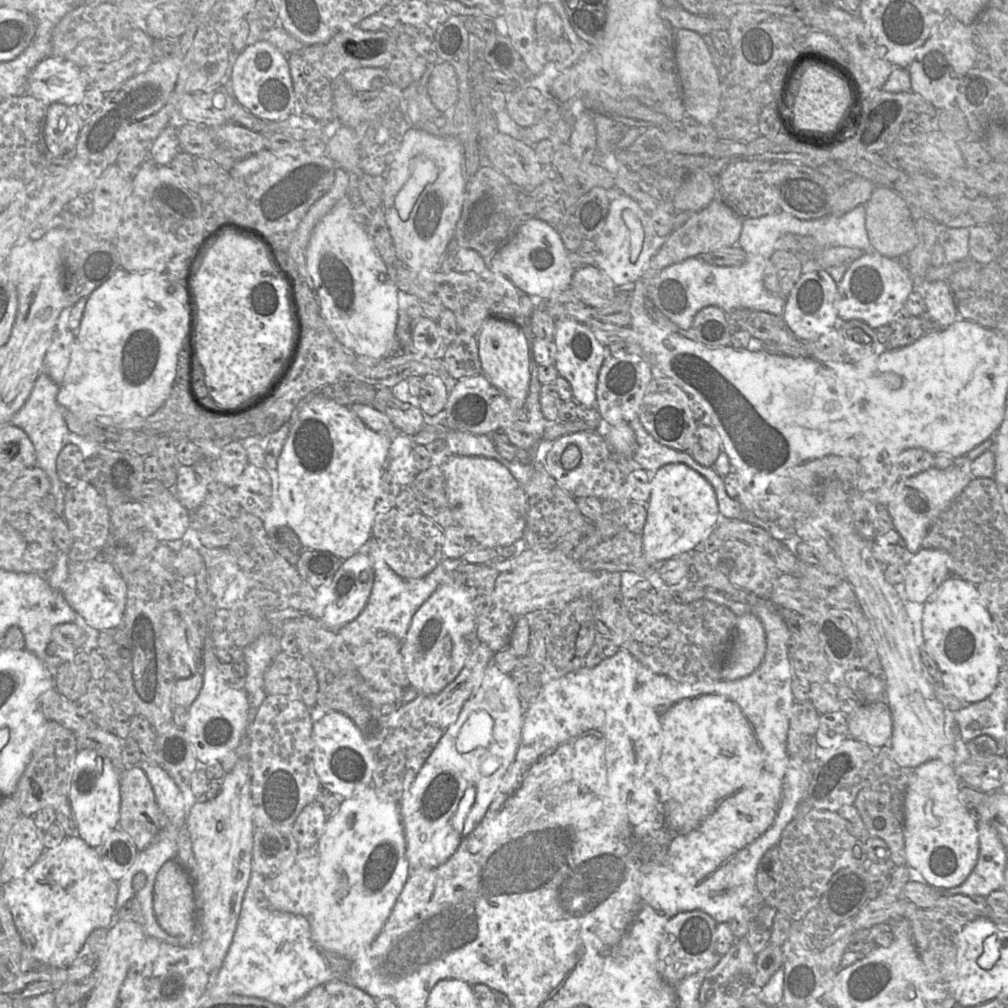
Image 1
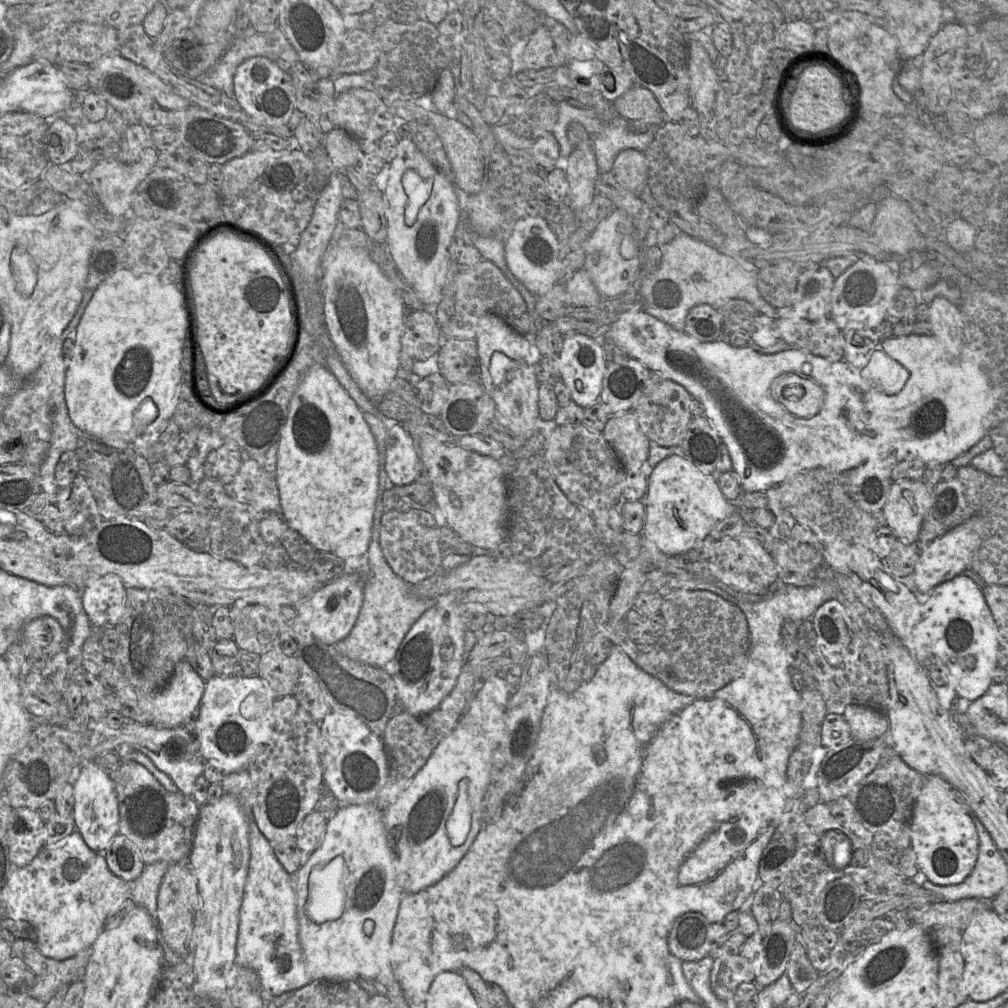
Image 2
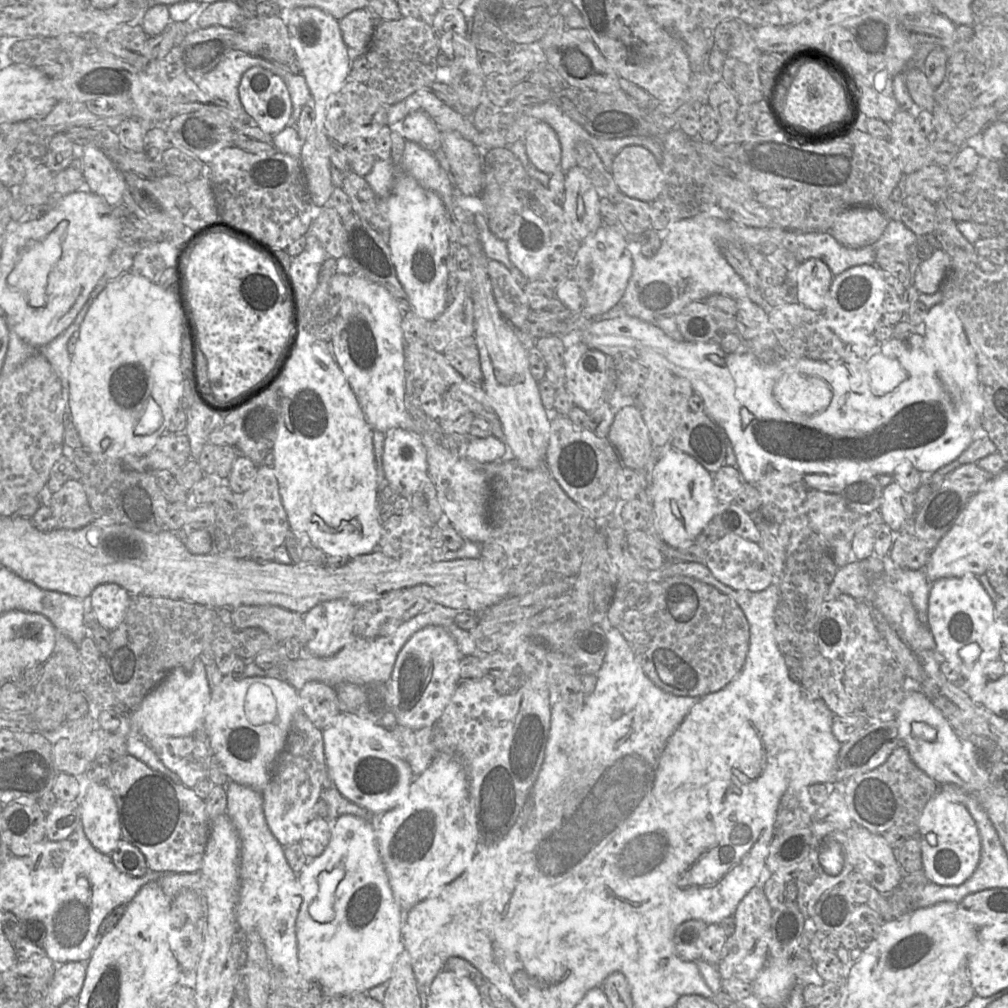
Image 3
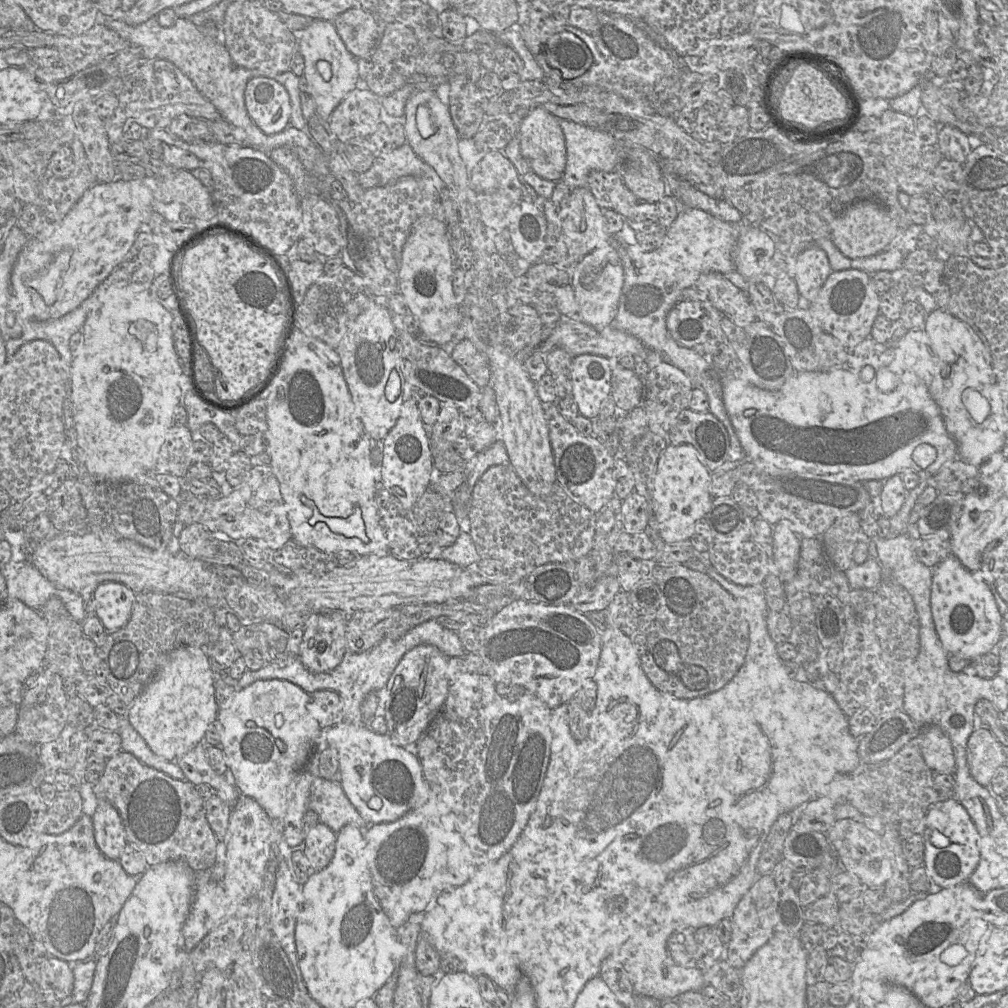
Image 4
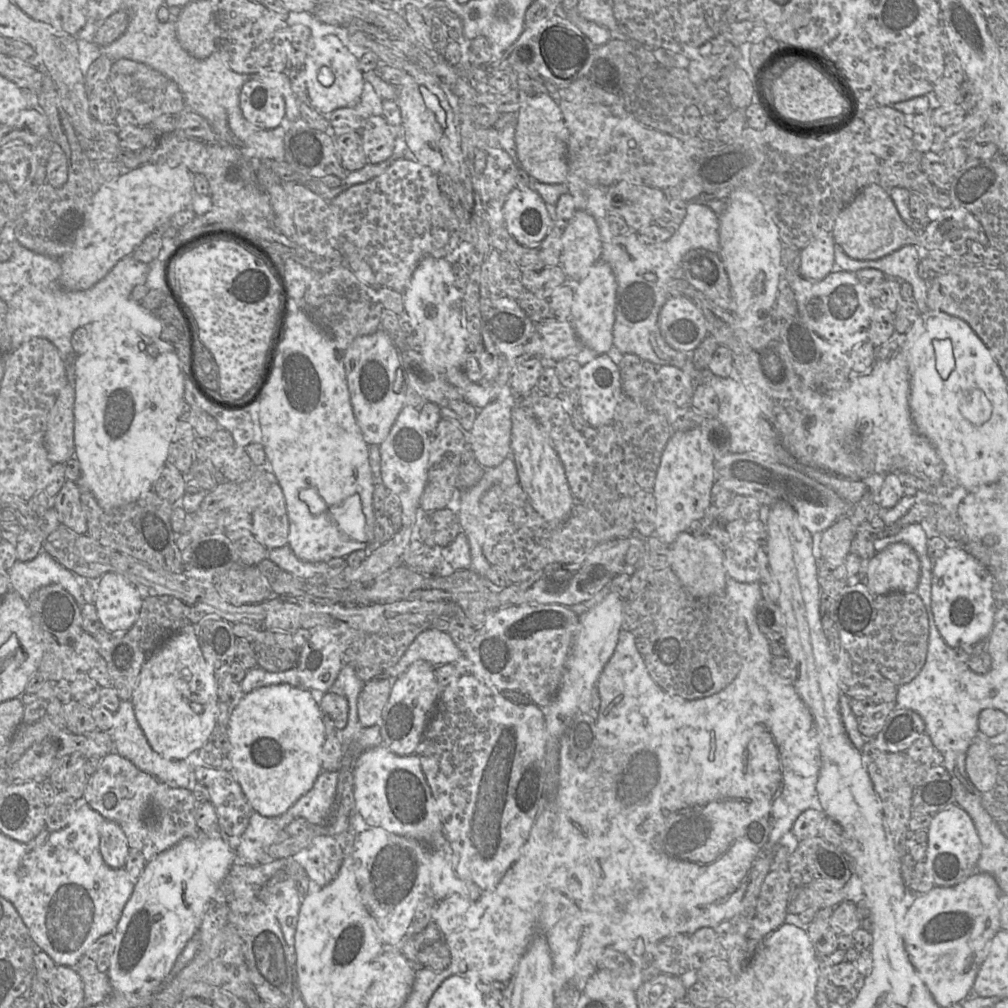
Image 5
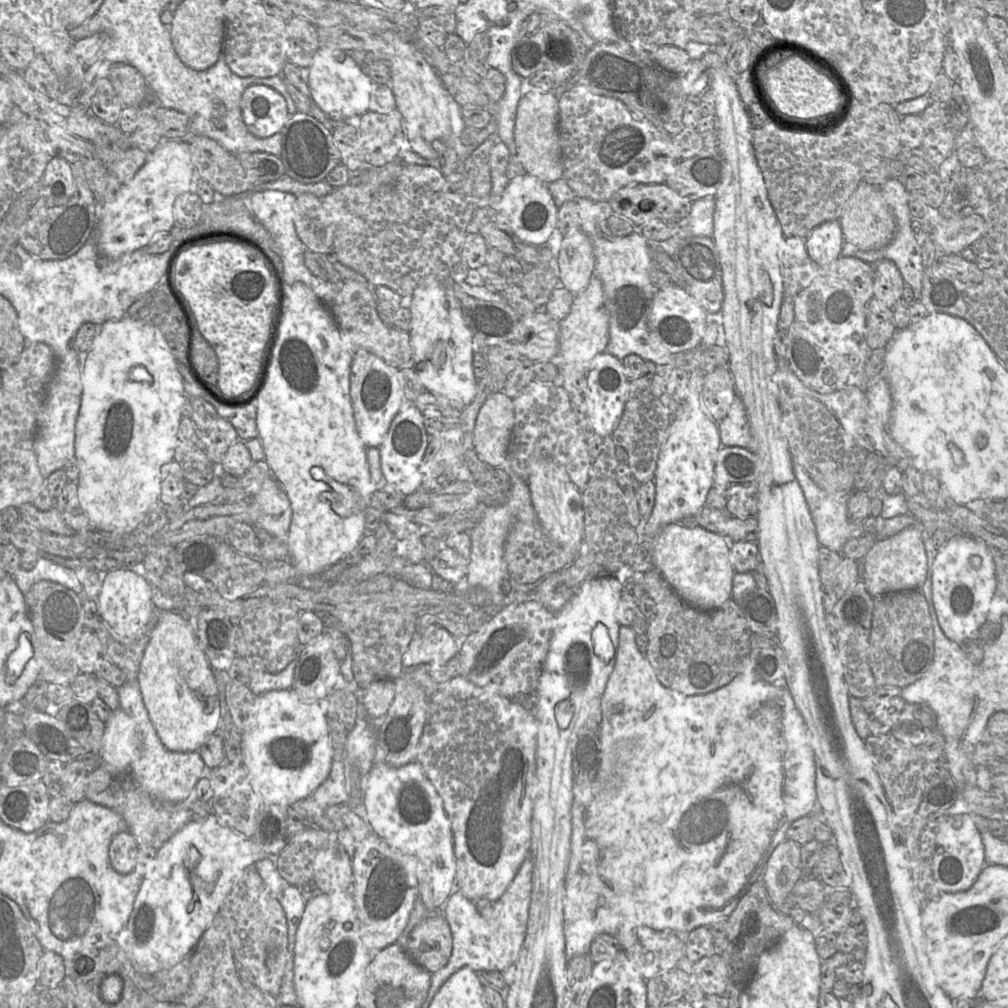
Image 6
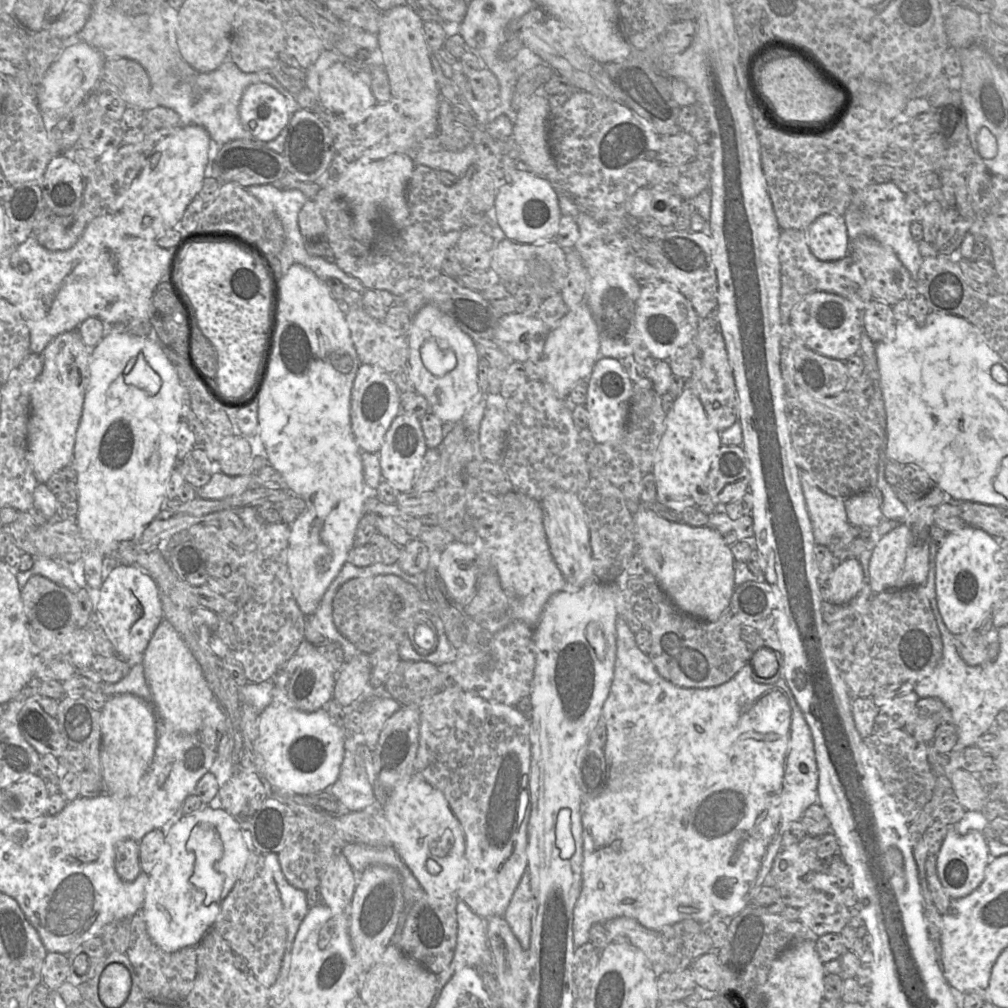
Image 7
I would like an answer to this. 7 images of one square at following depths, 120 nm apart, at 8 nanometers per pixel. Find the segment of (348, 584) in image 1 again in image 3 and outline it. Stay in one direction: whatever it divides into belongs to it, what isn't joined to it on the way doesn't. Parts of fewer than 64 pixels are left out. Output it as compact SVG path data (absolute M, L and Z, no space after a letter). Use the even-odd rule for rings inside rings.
M343 599L321 602L303 615L307 634L305 651L317 657L339 652L353 635L356 607Z

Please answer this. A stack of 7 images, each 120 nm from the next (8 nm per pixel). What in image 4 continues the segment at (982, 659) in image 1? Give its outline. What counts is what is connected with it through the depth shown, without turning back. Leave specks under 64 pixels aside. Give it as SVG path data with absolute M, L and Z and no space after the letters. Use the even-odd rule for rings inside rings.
M951 554L932 569L930 606L937 636L947 654L962 655L972 663L991 652L1002 637L1002 617L989 586Z

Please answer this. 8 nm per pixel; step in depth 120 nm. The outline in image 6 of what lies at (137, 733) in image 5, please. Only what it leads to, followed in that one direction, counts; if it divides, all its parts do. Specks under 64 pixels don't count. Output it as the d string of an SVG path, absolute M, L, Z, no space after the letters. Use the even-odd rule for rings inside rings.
M137 681L125 682L117 688L117 692L119 708L135 721L140 736L140 756L131 764L129 770L132 780L159 801L184 801L189 797L201 777L209 778L212 768L205 765L198 751L170 751L162 744L149 719Z

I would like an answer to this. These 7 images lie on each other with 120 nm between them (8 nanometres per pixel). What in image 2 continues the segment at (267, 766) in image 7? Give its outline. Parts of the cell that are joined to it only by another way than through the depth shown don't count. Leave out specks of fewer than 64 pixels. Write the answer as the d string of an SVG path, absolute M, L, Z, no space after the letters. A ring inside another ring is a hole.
M214 675L207 680L196 718L196 737L205 760L215 762L224 774L244 769L272 735L275 699L268 683L256 675Z

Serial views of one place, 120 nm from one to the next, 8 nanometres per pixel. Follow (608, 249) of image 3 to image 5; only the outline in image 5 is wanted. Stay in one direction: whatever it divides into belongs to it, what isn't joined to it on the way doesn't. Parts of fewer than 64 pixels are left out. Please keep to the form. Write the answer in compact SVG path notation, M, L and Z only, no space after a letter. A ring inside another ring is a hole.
M601 259L589 269L574 290L574 301L569 321L580 342L598 355L608 353L613 347L616 292L617 282L615 275L611 267Z

